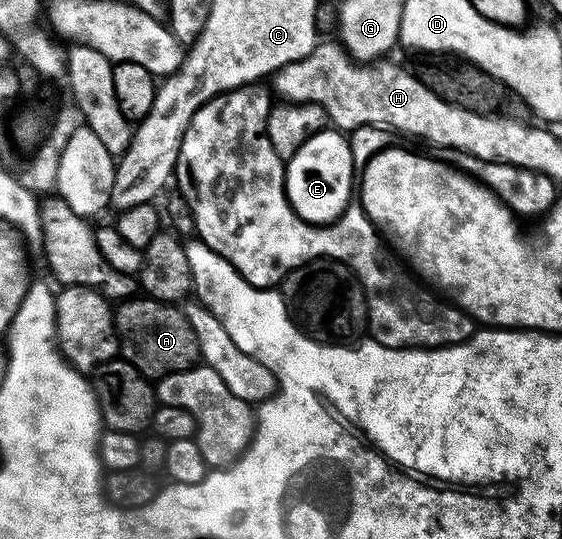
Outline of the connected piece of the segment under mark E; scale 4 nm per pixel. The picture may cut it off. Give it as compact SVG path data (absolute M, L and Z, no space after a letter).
M335 127L314 132L299 146L294 158L288 162L287 195L294 205L295 212L307 223L313 223L315 226L333 225L352 204L353 183L355 181L356 184L357 171L355 175L355 159L346 138L348 139L348 136Z

